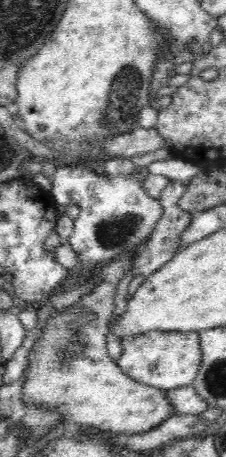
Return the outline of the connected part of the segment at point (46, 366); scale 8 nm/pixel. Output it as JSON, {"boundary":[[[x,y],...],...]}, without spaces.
{"boundary":[[[122,252],[110,258],[104,265],[98,265],[88,276],[93,281],[93,290],[81,297],[78,303],[61,309],[47,319],[46,325],[39,333],[39,339],[28,351],[29,362],[25,369],[26,380],[22,385],[21,396],[24,405],[37,403],[43,409],[57,409],[61,421],[66,421],[69,427],[94,427],[122,436],[148,431],[175,414],[175,409],[163,394],[165,390],[137,382],[126,375],[117,362],[110,358],[106,348],[106,335],[114,311],[116,287],[122,281],[126,269],[130,269],[133,256],[132,252]]]}

